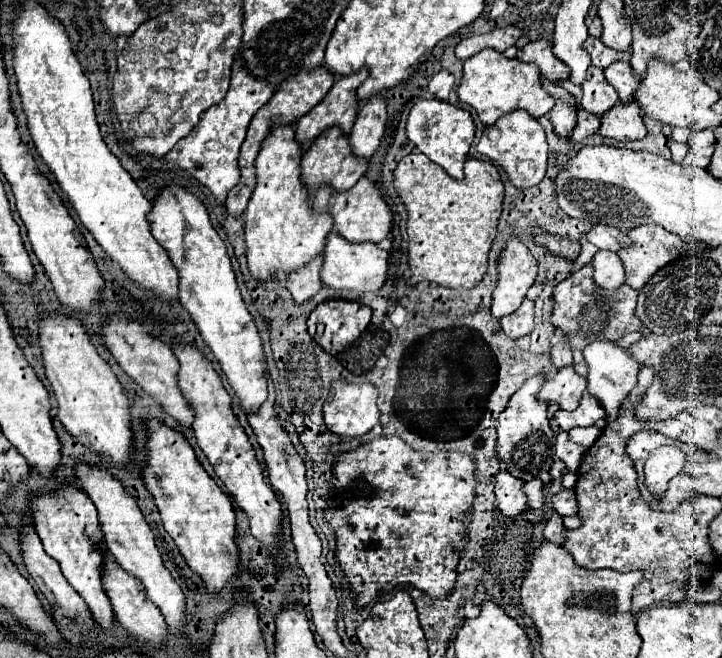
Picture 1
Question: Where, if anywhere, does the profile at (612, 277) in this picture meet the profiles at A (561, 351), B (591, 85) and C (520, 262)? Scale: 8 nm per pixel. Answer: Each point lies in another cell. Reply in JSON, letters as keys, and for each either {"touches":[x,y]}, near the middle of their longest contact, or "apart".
{"A":"apart","B":"apart","C":"apart"}

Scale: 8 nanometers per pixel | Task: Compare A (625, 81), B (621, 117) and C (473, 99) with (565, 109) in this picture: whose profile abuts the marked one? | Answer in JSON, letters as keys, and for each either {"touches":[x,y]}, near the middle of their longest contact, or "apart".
{"A":"apart","B":"apart","C":{"touches":[549,93]}}

